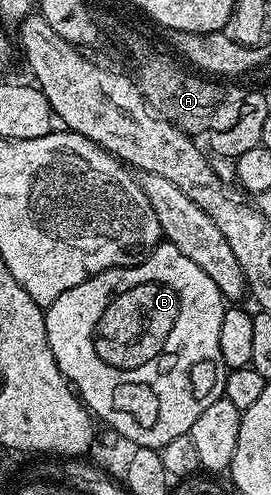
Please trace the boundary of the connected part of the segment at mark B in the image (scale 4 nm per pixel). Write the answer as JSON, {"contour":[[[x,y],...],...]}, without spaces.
{"contour":[[[162,242],[145,257],[144,260],[130,264],[127,268],[108,268],[105,272],[95,274],[79,286],[71,286],[55,302],[51,302],[45,309],[45,325],[47,326],[47,342],[51,342],[51,354],[55,354],[55,362],[66,380],[81,397],[86,408],[102,425],[108,426],[118,433],[122,441],[130,440],[130,445],[138,448],[155,448],[160,450],[171,442],[171,438],[188,436],[191,426],[195,426],[199,414],[211,406],[211,402],[222,399],[225,395],[225,373],[227,371],[223,363],[223,350],[219,350],[219,326],[223,326],[223,314],[227,307],[227,301],[222,296],[219,286],[187,258],[176,246],[168,242]]]}

